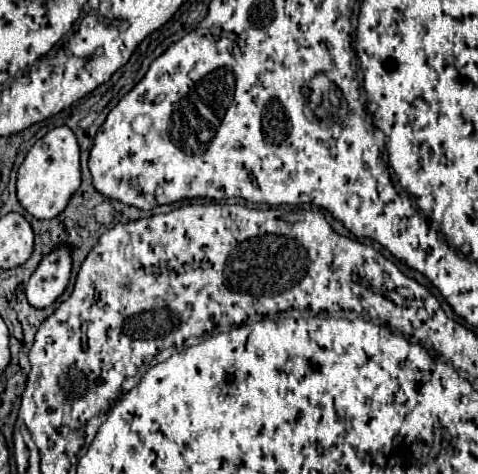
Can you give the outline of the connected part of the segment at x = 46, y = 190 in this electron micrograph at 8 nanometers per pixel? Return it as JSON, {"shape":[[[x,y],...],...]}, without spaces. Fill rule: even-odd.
{"shape":[[[55,127],[51,129],[41,141],[37,141],[31,151],[27,153],[23,165],[17,173],[17,197],[19,203],[37,219],[53,219],[59,215],[73,193],[81,185],[81,167],[79,167],[79,143],[75,133],[69,127]],[[47,143],[49,147],[43,149],[41,145]]]}

